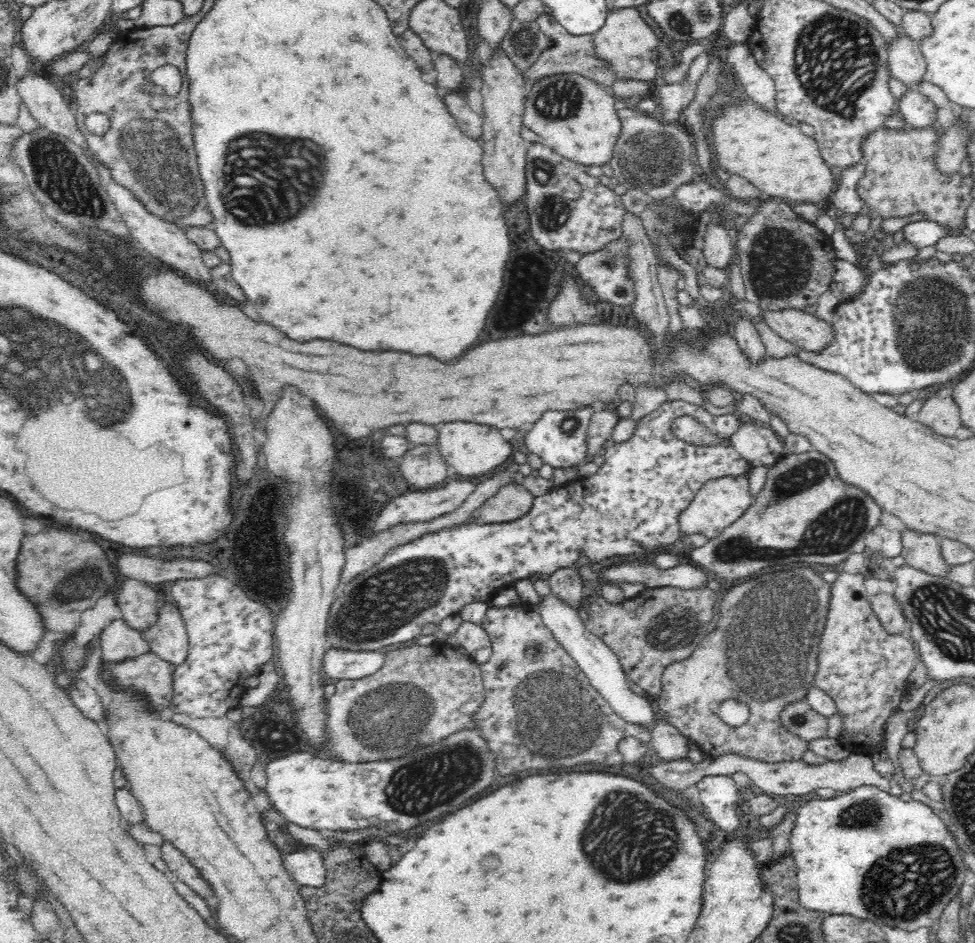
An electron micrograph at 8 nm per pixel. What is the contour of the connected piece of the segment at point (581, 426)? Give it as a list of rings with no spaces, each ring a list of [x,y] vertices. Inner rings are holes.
[[[578,408],[578,410],[546,410],[532,426],[530,432],[524,434],[523,444],[532,452],[542,458],[545,464],[552,468],[569,467],[574,463],[583,462],[587,451],[586,435],[592,418],[592,408]],[[568,416],[578,418],[566,420]]]

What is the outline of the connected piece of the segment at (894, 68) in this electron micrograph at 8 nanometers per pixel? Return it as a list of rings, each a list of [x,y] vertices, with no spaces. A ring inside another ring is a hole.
[[[898,28],[896,38],[887,42],[888,65],[892,77],[904,83],[910,89],[916,89],[916,85],[924,82],[924,58],[917,41],[907,36]]]

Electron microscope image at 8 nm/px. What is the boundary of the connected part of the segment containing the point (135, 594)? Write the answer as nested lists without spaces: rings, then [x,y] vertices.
[[[126,578],[115,592],[122,616],[130,627],[140,631],[156,622],[159,607],[157,592],[146,583]]]

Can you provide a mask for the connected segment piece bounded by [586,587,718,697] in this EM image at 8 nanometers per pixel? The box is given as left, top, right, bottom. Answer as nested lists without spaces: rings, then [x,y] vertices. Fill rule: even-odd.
[[[678,587],[646,588],[635,598],[624,600],[622,603],[610,603],[600,596],[594,602],[592,601],[592,604],[590,603],[590,611],[586,612],[590,618],[587,622],[588,629],[619,656],[632,684],[649,697],[653,697],[655,694],[660,694],[664,668],[674,662],[686,660],[692,651],[698,648],[700,640],[706,634],[703,626],[711,619],[717,597],[718,594],[709,587],[697,590],[685,590]]]

